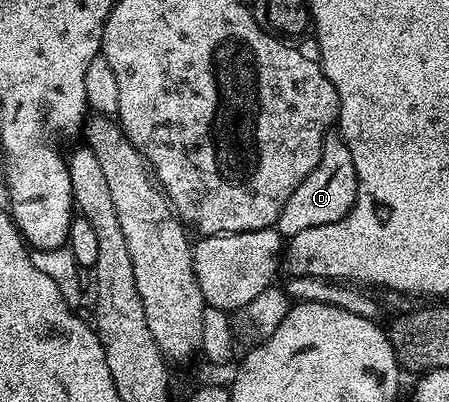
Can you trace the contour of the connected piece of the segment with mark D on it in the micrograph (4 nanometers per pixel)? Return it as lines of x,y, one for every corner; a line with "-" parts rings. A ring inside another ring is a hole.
330,131
326,133
321,144
319,163
315,163
311,175
307,175
307,179
303,179
303,183
299,183
295,191
291,191
291,199
283,203
283,211
279,215
275,228
282,238
288,239
299,235
299,231
318,229
327,223
342,221
358,201
357,176
351,151
340,132

